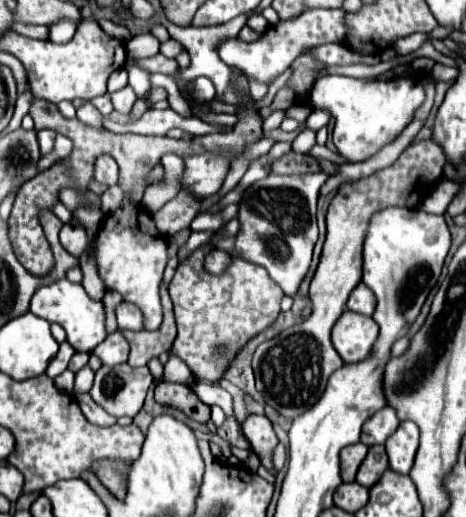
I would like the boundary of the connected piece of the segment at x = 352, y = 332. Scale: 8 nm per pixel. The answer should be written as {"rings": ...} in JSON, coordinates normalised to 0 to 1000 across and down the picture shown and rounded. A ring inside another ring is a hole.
{"rings":[[[740,602],[715,632],[710,656],[740,702],[770,702],[796,691],[813,652],[809,625],[788,609]]]}

